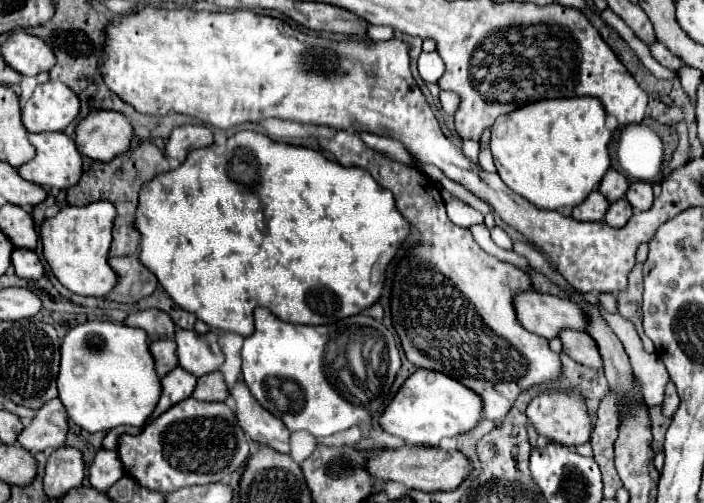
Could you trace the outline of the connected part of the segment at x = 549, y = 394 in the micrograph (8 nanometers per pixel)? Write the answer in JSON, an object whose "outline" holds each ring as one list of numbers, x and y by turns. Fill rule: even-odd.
{"outline":[[546,390,538,394,526,408,526,416,538,430,538,434,546,436,548,440,562,444,562,446,578,446,590,440,592,434,592,418,584,404,584,396,580,392,566,392,566,390]]}

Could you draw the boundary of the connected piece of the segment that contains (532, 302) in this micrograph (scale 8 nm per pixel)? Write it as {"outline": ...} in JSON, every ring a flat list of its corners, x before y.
{"outline":[[522,290,514,296,514,310,518,322,526,330,548,340,556,338,562,328,586,330,586,316,582,316,578,304,572,304,570,300,558,296]]}

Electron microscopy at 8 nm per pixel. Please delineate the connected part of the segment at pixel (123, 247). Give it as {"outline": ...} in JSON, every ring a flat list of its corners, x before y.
{"outline":[[142,142,136,148,116,156,110,162,92,162,92,166,82,174,80,182,66,190,66,200,70,206,84,206,88,200,108,200,116,206,116,218,112,228,112,246,110,256,136,256,138,254,138,232,132,228,134,212,138,206,138,192,142,184,150,182,158,172,168,172,168,160,162,150,152,142]]}

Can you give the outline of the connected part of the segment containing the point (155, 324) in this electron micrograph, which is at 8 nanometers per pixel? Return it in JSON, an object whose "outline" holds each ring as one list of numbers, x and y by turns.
{"outline":[[156,308,134,312,124,320,124,324,134,326,134,328,142,328,150,340,174,338,174,332,176,332,176,326,170,320,170,316,162,310,156,310]]}

